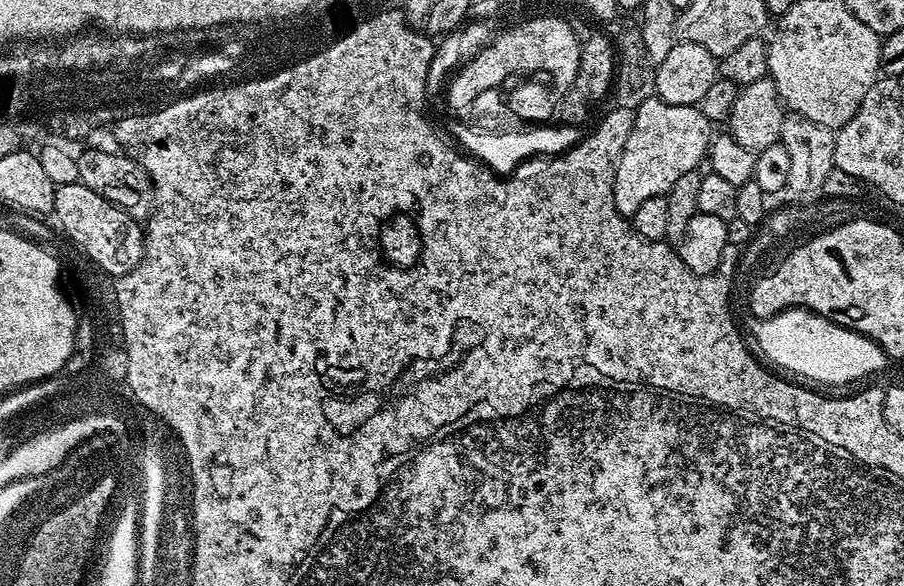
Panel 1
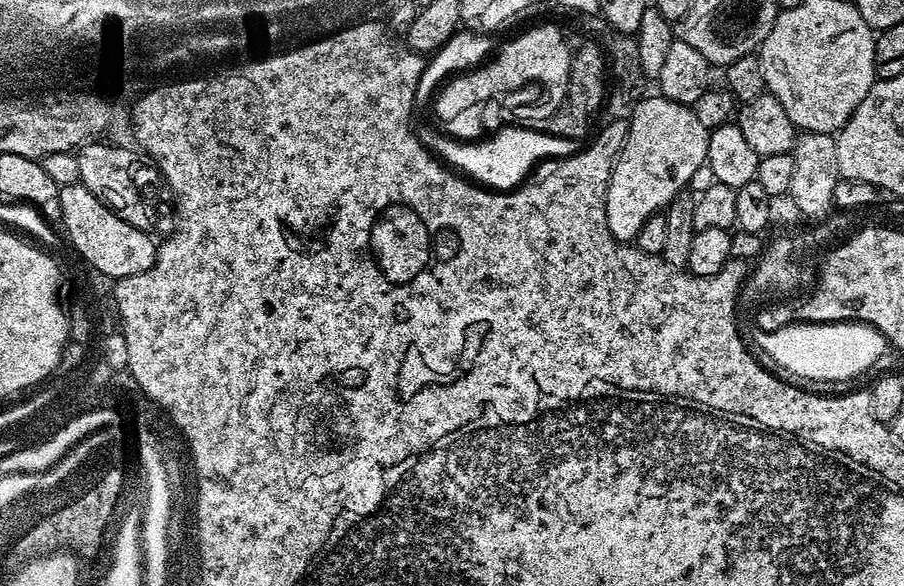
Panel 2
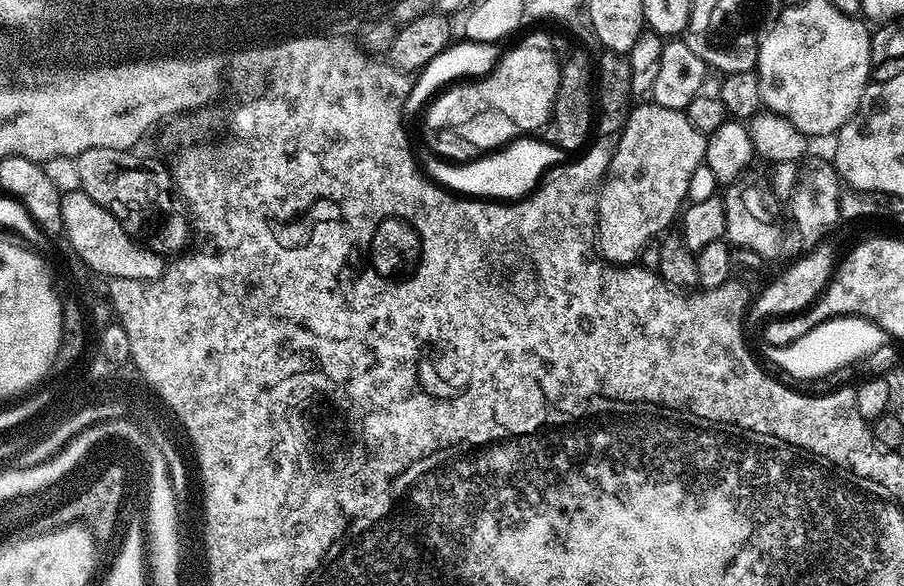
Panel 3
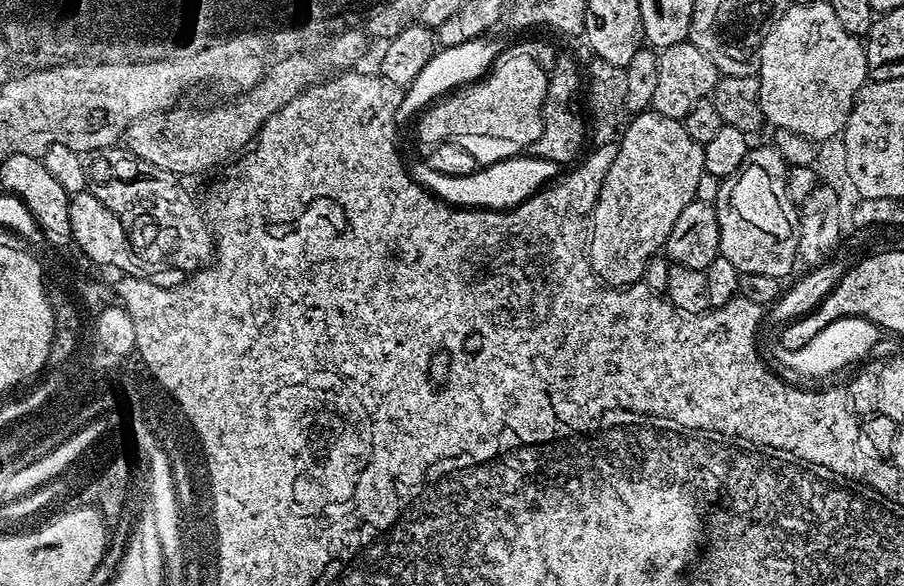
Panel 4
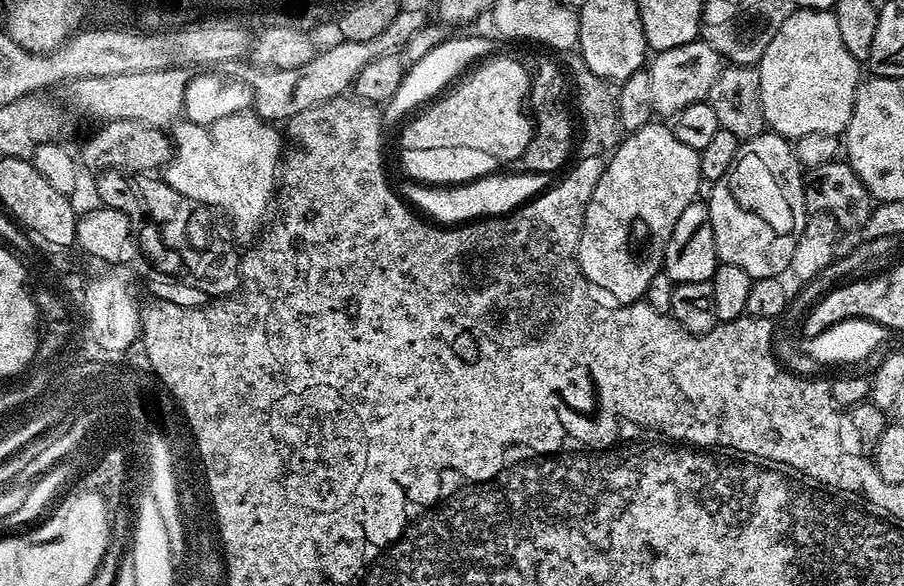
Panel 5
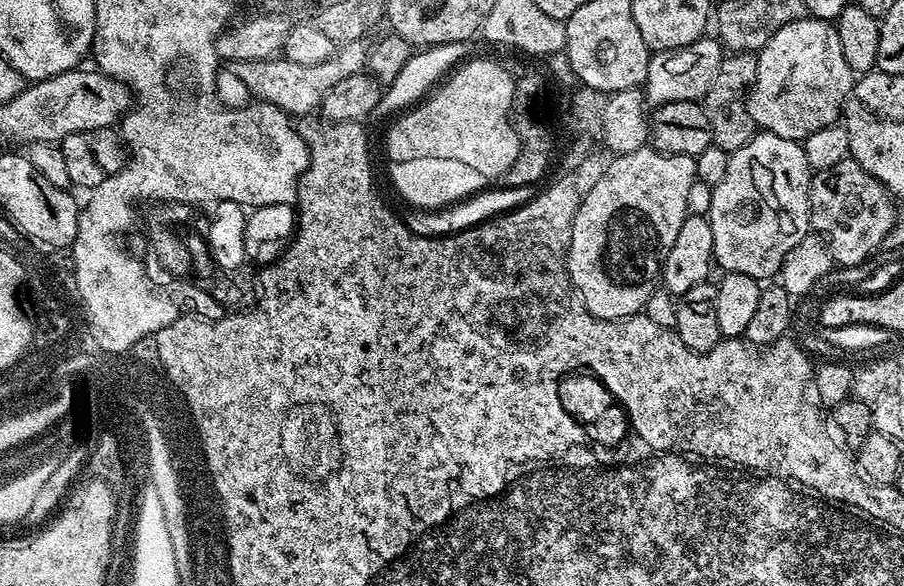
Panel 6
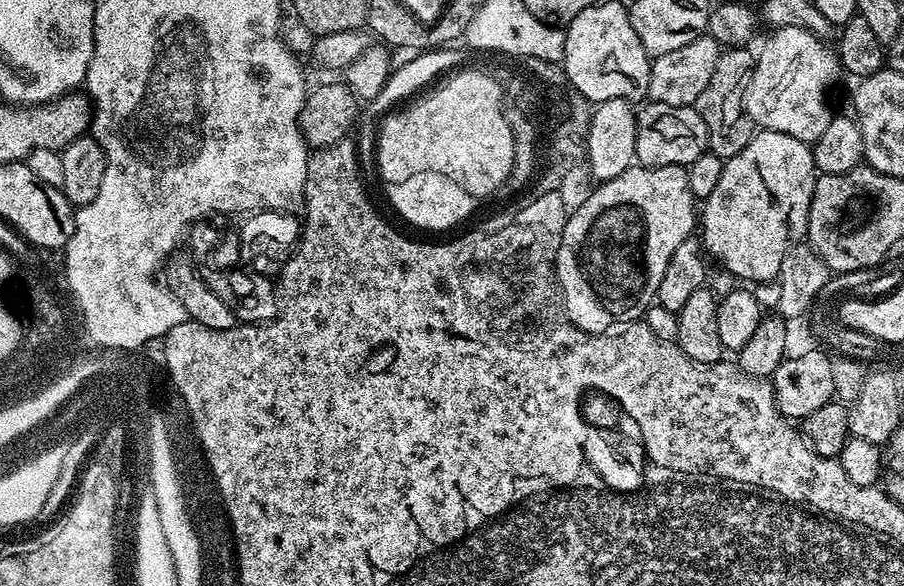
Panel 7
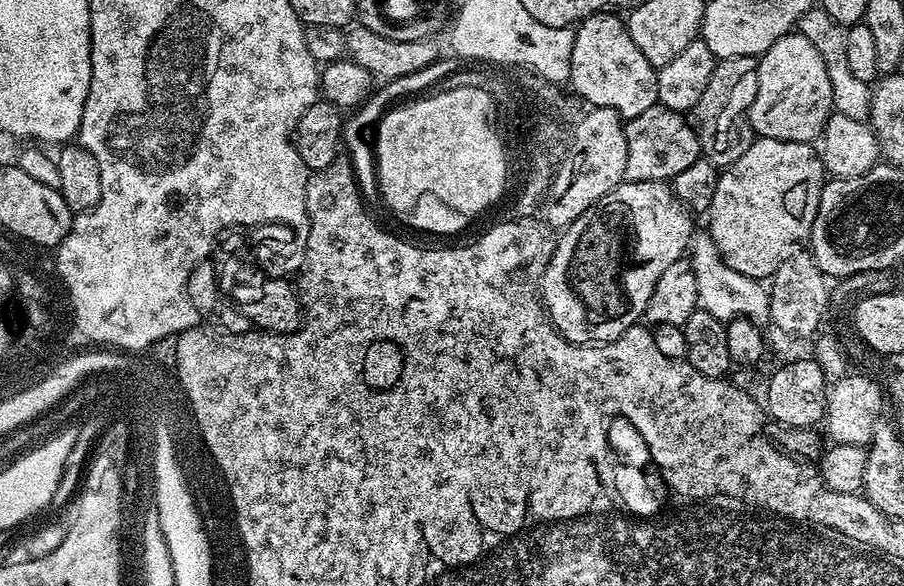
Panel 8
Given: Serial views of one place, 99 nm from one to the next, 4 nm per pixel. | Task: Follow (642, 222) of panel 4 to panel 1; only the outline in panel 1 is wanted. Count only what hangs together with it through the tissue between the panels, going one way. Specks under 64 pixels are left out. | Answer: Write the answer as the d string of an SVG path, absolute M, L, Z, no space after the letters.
M651 96L634 110L634 126L626 138L626 146L616 162L614 178L614 202L622 215L631 218L634 210L646 202L646 198L667 196L670 186L682 178L682 174L697 171L705 163L708 145L714 137L714 124L701 114L695 104L674 106L662 102L659 96Z

